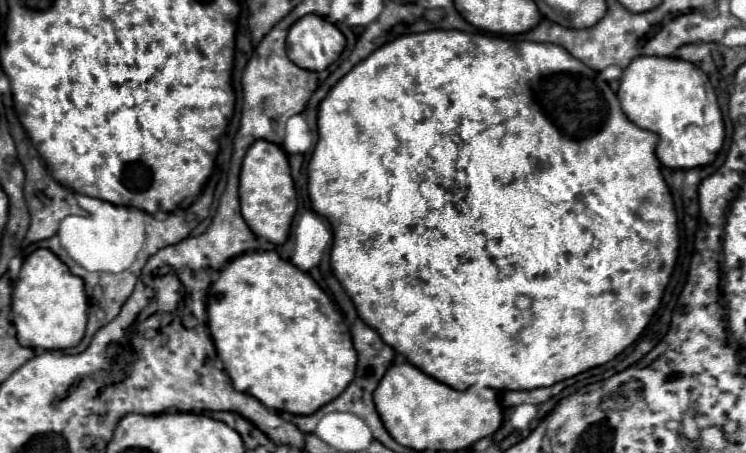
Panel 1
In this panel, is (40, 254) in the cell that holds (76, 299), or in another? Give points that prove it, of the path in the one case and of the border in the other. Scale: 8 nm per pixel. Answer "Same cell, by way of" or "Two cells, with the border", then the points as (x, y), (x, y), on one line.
Same cell, by way of (74, 299), (48, 274)

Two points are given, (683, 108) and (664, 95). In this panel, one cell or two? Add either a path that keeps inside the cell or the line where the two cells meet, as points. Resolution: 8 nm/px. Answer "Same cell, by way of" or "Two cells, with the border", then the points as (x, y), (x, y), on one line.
Same cell, by way of (673, 105)

